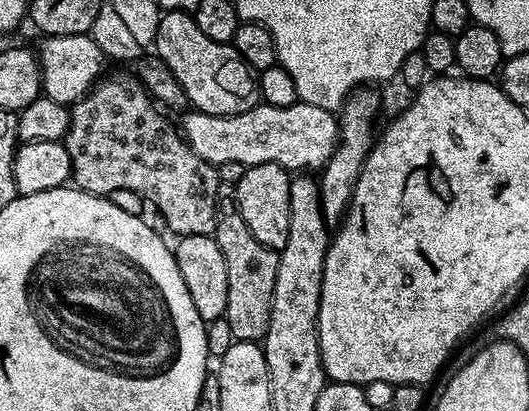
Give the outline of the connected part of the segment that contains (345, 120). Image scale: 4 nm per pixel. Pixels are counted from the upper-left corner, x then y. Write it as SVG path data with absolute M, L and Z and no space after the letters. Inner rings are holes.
M361 85L340 106L338 112L340 141L336 144L330 161L318 175L322 217L330 229L339 228L344 222L344 216L348 213L349 205L352 204L354 189L358 185L358 177L362 173L362 165L368 154L372 152L374 132L377 130L376 114L380 111L380 95L376 91L379 90ZM372 130L374 130L373 135Z

